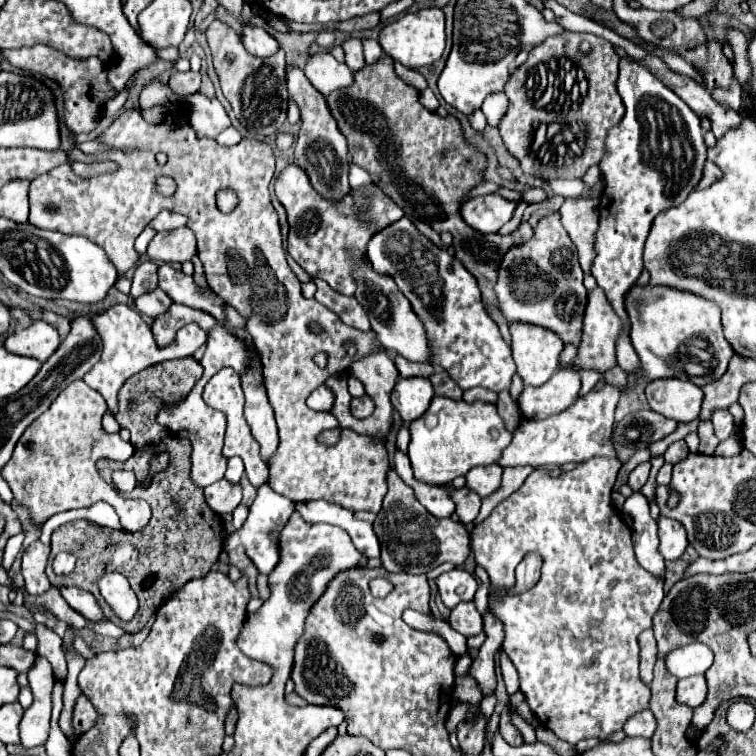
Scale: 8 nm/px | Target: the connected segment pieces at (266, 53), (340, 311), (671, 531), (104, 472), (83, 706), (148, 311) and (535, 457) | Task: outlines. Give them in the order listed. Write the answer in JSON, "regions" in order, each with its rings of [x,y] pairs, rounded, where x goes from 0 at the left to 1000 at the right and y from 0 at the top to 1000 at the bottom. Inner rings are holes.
{"regions":[[[[321,33],[321,60],[340,75],[358,75],[369,67],[369,57],[351,38],[335,33]]],[[[414,366],[414,374],[419,377],[419,388],[417,388],[417,396],[435,406],[440,414],[448,417],[448,422],[464,433],[472,433],[478,438],[485,438],[491,430],[488,430],[488,419],[480,409],[480,403],[470,396],[470,393],[454,393],[451,388],[443,388],[433,374],[427,374],[425,369]]],[[[874,684],[869,694],[872,694],[872,713],[874,713],[874,721],[872,721],[874,734],[880,737],[880,742],[896,742],[911,721],[903,694],[882,684]]],[[[134,607],[128,611],[128,620],[140,638],[147,638],[147,627],[149,620],[156,619],[156,614],[156,611],[144,607]]],[[[107,919],[97,940],[97,962],[102,972],[110,972],[112,967],[118,967],[128,956],[128,951],[131,951],[131,943],[126,940],[123,930],[112,919]]],[[[205,382],[205,385],[197,385],[187,393],[179,396],[179,406],[184,414],[189,417],[197,417],[197,419],[208,419],[213,414],[218,414],[224,409],[229,398],[221,393],[221,388],[216,388],[213,382]]],[[[800,509],[795,517],[782,517],[774,525],[766,525],[750,546],[718,557],[689,554],[679,570],[676,589],[665,597],[657,610],[663,618],[716,618],[716,615],[745,615],[745,612],[769,612],[782,604],[816,604],[808,586],[811,570],[811,544],[816,538],[821,520],[811,509]]]]}

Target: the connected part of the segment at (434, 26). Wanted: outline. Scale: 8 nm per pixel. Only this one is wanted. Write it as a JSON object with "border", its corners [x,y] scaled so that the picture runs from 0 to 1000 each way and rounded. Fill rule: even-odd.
{"border":[[[581,9],[570,12],[554,12],[549,17],[536,17],[528,25],[512,30],[501,46],[501,57],[507,67],[520,75],[522,81],[530,81],[536,89],[554,91],[560,86],[570,86],[583,78],[589,65],[589,22]]]}

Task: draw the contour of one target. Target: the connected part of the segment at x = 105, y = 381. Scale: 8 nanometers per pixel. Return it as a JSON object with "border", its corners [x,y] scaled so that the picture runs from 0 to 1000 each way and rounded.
{"border":[[[168,403],[144,406],[139,414],[126,417],[123,427],[126,427],[126,433],[136,448],[136,470],[134,470],[134,478],[120,488],[120,493],[115,493],[115,499],[110,499],[110,504],[139,525],[147,546],[155,546],[155,538],[157,538],[155,536],[155,520],[173,496],[179,496],[179,493],[200,485],[200,483],[224,478],[224,475],[253,472],[263,459],[269,459],[274,454],[274,438],[269,438],[261,427],[250,427],[250,430],[239,433],[231,456],[213,462],[205,456],[200,433],[189,425],[189,419],[179,409],[173,409]]]}

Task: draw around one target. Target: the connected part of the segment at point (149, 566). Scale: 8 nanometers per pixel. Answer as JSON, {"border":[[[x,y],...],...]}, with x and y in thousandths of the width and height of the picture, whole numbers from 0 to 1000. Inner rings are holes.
{"border":[[[224,578],[221,583],[216,583],[208,591],[187,594],[183,597],[183,602],[173,604],[172,612],[169,608],[165,612],[159,612],[157,618],[161,616],[160,619],[164,622],[176,623],[181,636],[187,639],[197,628],[197,611],[205,597],[224,599],[224,618],[213,626],[205,626],[201,631],[202,638],[194,646],[184,642],[184,647],[179,647],[179,660],[190,659],[201,671],[200,689],[184,705],[149,702],[149,700],[131,697],[123,692],[115,694],[115,689],[97,689],[97,692],[81,694],[67,708],[67,737],[65,737],[65,750],[62,750],[62,763],[65,763],[67,774],[70,776],[73,774],[99,774],[104,779],[120,782],[131,802],[139,806],[139,811],[144,811],[149,816],[147,821],[152,821],[155,827],[163,821],[157,821],[157,816],[152,816],[152,811],[134,790],[128,769],[134,766],[134,761],[139,755],[157,755],[171,766],[176,782],[184,790],[184,808],[171,821],[171,832],[165,833],[169,837],[187,835],[194,827],[194,821],[200,819],[200,813],[221,792],[226,792],[226,787],[231,787],[247,769],[271,763],[279,755],[279,747],[290,739],[290,731],[295,729],[295,718],[290,713],[290,705],[295,700],[295,687],[274,671],[271,657],[269,657],[269,644],[263,644],[253,636],[253,583],[250,581]],[[231,655],[247,657],[247,663],[237,673],[231,673],[226,668],[226,657],[231,657]],[[216,696],[221,696],[221,704],[208,704],[209,697]],[[81,729],[97,731],[102,737],[102,750],[94,761],[75,763],[70,758],[67,742]]]}

